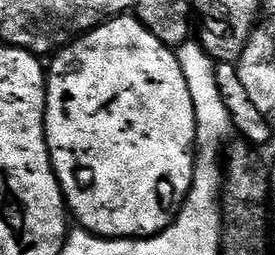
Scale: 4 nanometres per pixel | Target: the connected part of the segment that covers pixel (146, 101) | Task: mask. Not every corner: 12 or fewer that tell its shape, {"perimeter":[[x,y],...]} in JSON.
{"perimeter":[[109,18],[46,70],[71,217],[153,238],[194,173],[176,50]]}

